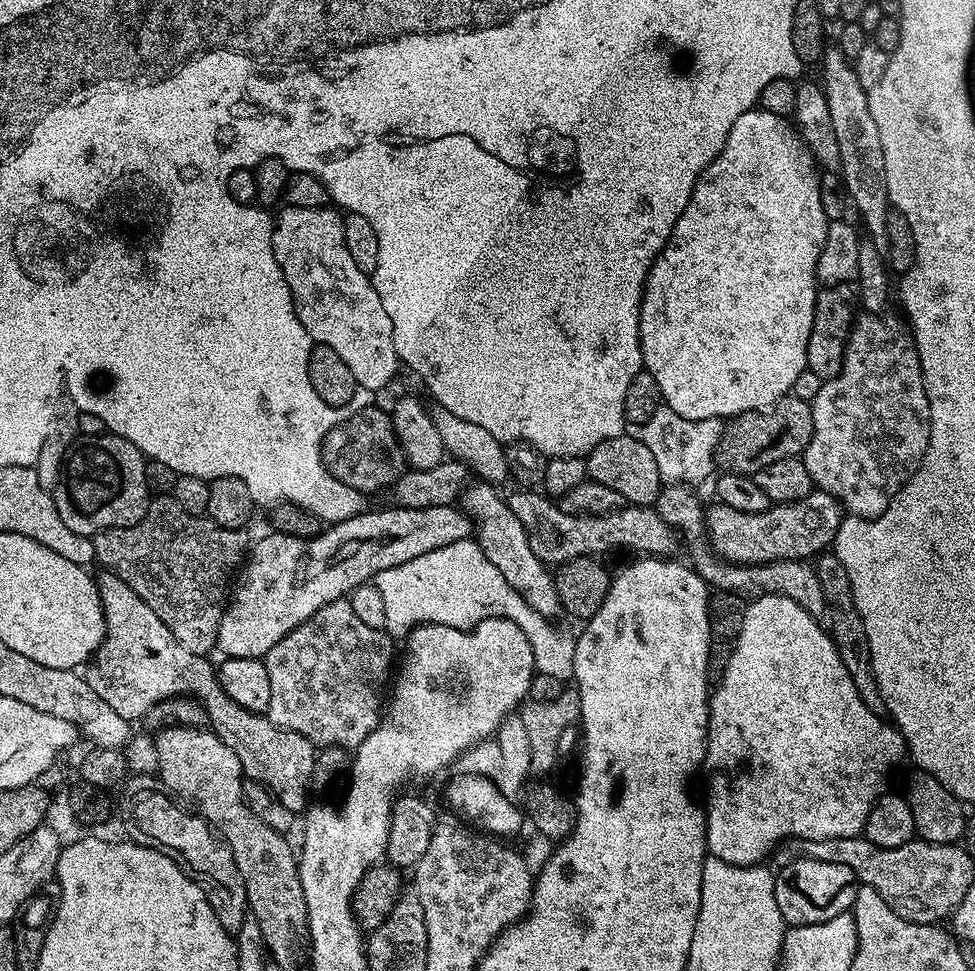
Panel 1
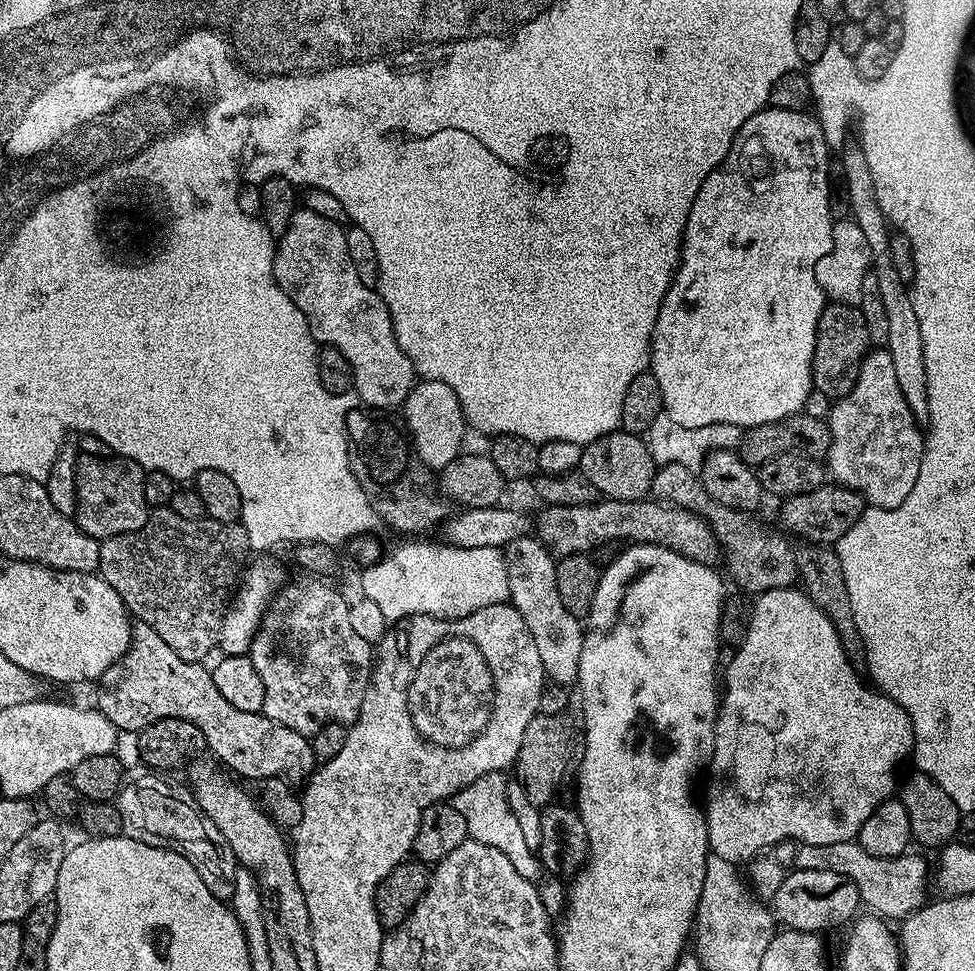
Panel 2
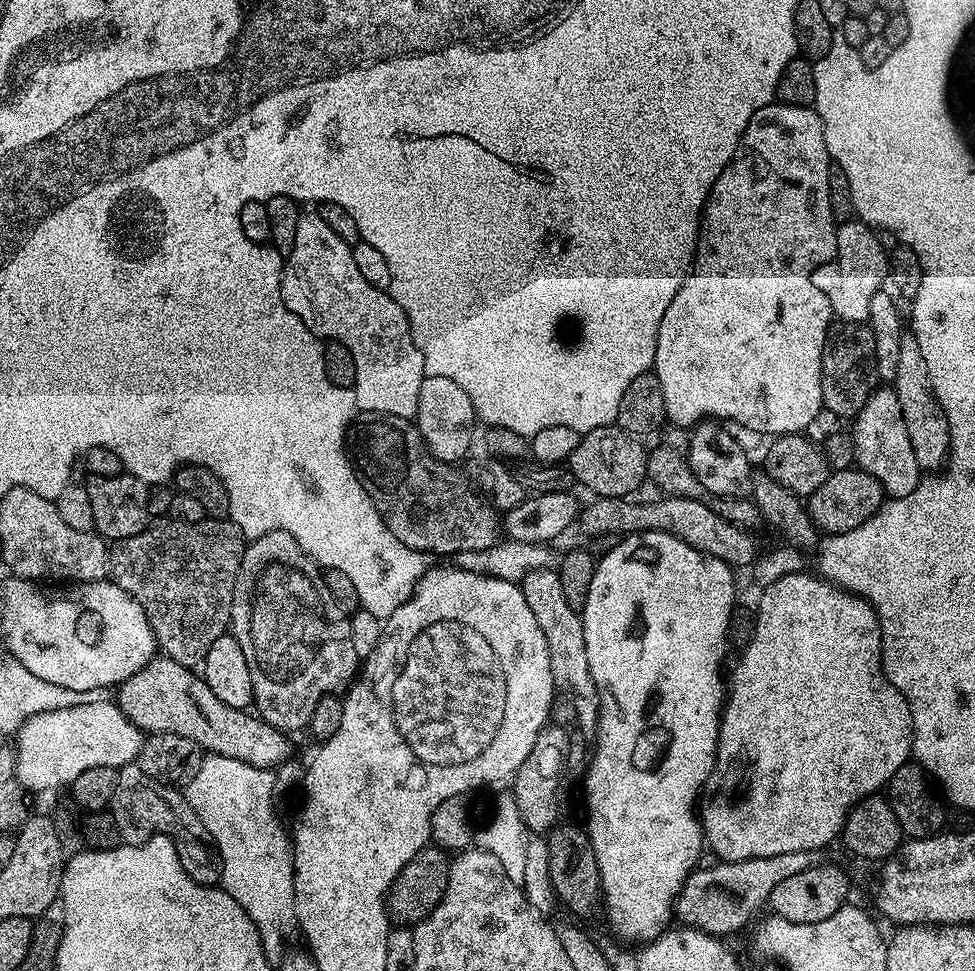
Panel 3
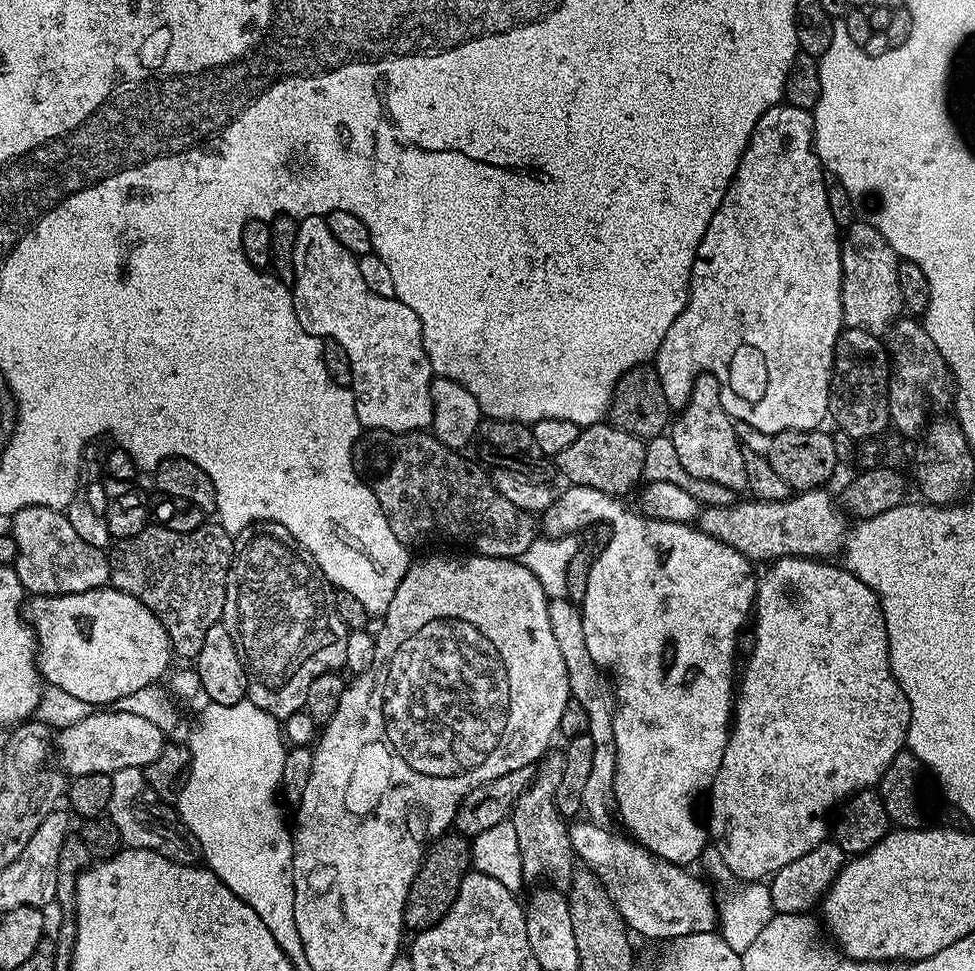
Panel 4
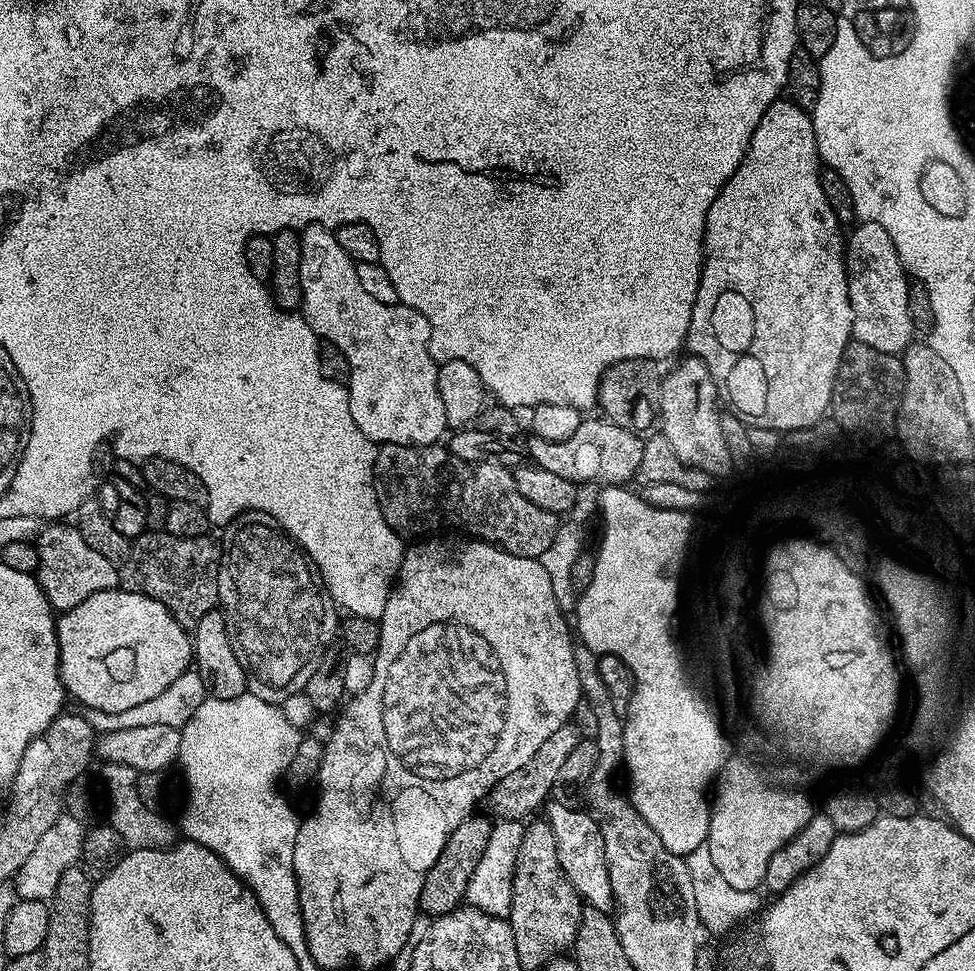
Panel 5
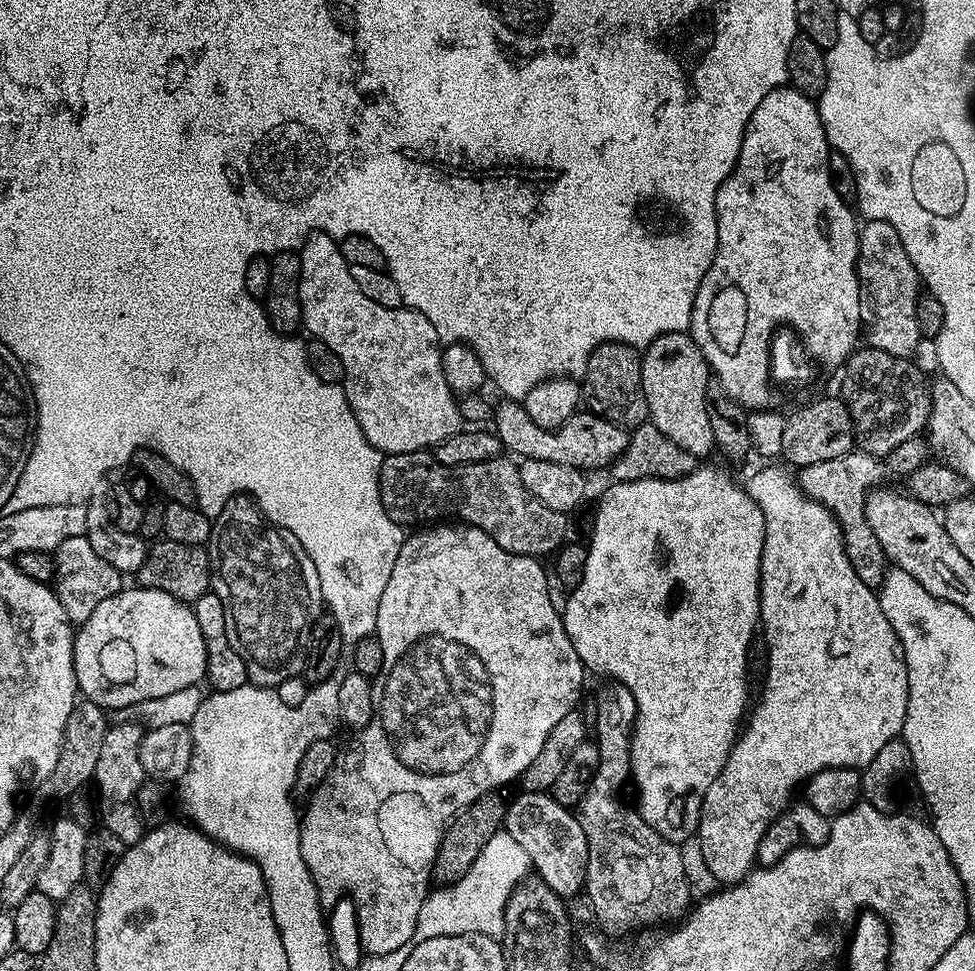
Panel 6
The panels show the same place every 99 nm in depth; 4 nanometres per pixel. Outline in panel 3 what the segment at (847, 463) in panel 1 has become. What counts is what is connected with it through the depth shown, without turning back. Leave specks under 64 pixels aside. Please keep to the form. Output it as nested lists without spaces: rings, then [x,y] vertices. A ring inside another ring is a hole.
[[[877,387],[851,424],[855,467],[878,478],[885,493],[892,498],[910,494],[920,485],[922,470],[918,458],[914,458],[914,446],[910,446],[910,434],[906,431],[906,421],[902,419],[902,406],[891,387]]]

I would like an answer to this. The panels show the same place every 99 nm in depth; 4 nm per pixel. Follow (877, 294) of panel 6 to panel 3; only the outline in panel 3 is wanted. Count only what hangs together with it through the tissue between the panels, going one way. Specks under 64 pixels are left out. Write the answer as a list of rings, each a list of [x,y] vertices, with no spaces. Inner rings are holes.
[[[859,218],[843,221],[836,230],[836,257],[814,270],[814,286],[818,286],[818,290],[822,290],[826,298],[830,298],[832,315],[837,321],[865,323],[874,294],[878,294],[885,287],[889,253],[886,248],[884,252],[875,235],[879,236]]]

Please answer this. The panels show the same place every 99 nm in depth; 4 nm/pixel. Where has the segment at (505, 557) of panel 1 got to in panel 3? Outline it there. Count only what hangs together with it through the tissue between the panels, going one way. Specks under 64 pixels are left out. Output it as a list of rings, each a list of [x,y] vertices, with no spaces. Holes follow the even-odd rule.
[[[530,570],[522,578],[522,587],[526,594],[526,602],[530,606],[530,611],[534,614],[534,619],[538,621],[543,634],[546,637],[548,649],[550,650],[551,673],[554,676],[557,691],[568,697],[572,702],[572,707],[576,712],[576,724],[580,732],[579,737],[586,741],[595,741],[599,732],[600,717],[600,692],[594,686],[594,680],[590,677],[589,662],[586,657],[585,632],[583,617],[581,613],[566,602],[566,594],[562,594],[562,582],[559,571],[556,570]]]

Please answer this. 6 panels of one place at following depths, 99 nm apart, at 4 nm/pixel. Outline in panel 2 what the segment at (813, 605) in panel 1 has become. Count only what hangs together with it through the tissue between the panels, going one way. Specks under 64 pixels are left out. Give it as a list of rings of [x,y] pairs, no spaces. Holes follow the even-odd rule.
[[[679,464],[659,465],[654,474],[651,495],[663,503],[677,504],[679,508],[690,510],[708,523],[720,544],[723,567],[728,567],[733,582],[740,587],[737,589],[759,594],[775,588],[790,588],[797,583],[796,553],[791,547],[788,549],[789,537],[775,527],[767,528],[762,521],[755,520],[751,511],[722,506],[722,502],[710,498],[695,471]]]

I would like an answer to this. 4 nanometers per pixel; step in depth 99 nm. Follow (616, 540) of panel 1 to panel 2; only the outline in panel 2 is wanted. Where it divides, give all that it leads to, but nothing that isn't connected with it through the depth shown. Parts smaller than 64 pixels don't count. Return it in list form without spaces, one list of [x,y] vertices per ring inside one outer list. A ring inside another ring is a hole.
[[[601,498],[586,506],[547,505],[540,517],[535,517],[534,532],[553,557],[573,556],[579,552],[595,553],[595,548],[611,540],[628,540],[629,545],[650,544],[674,550],[690,562],[716,566],[721,563],[720,544],[714,538],[708,523],[698,514],[677,504],[666,504],[655,498],[642,500],[609,500]]]

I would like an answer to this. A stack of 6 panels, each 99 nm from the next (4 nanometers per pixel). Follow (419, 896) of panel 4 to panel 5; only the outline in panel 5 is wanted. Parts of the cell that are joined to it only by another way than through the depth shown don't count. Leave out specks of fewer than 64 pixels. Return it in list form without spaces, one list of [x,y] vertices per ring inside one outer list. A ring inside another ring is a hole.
[[[473,814],[465,820],[446,838],[442,850],[438,854],[438,862],[430,866],[426,874],[426,882],[422,882],[419,911],[429,918],[444,916],[461,907],[467,897],[470,878],[474,874],[478,862],[482,862],[482,854],[486,850],[486,842],[490,842],[493,821],[487,815]]]

